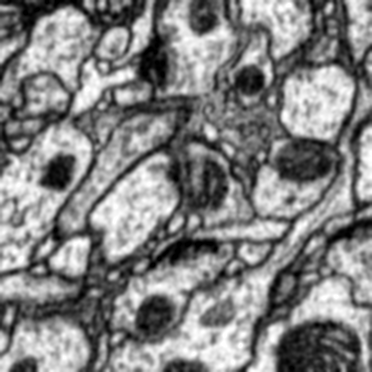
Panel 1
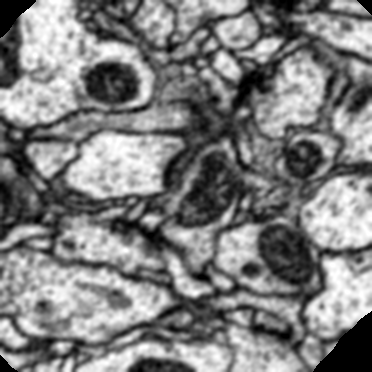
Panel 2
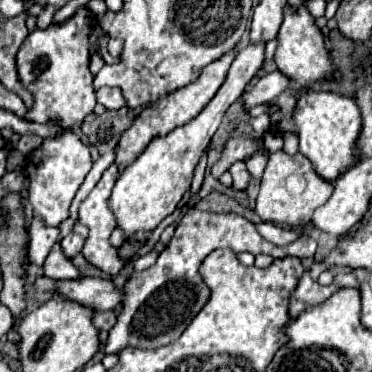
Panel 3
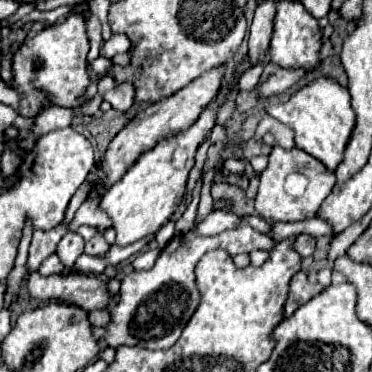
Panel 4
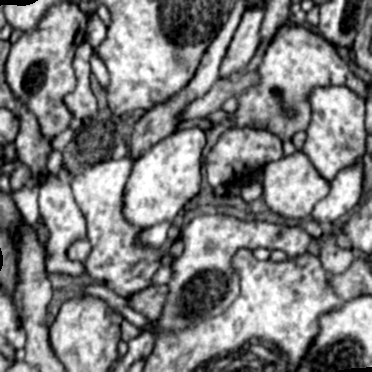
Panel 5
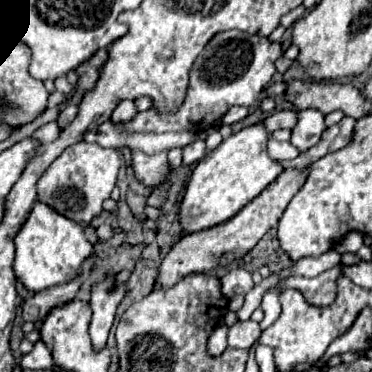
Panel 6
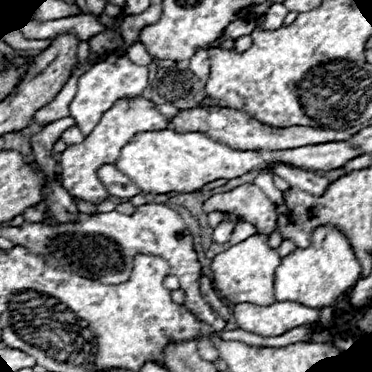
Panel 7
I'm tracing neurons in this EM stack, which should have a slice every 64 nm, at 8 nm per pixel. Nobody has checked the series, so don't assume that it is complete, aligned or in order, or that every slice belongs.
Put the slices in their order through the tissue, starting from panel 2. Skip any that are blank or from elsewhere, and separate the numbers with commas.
2, 1, 6, 4, 3, 7, 5

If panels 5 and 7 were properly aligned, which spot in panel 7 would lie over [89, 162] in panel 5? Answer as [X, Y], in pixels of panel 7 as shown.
[152, 91]

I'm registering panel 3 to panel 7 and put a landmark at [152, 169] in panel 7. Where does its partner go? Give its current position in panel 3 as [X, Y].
[151, 201]

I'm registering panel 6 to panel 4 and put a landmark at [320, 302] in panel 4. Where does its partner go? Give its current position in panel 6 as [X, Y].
[63, 58]

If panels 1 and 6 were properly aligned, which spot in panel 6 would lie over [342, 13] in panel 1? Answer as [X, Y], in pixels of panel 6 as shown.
[15, 344]

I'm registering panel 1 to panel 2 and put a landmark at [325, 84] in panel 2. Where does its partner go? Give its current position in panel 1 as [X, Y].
[209, 15]

